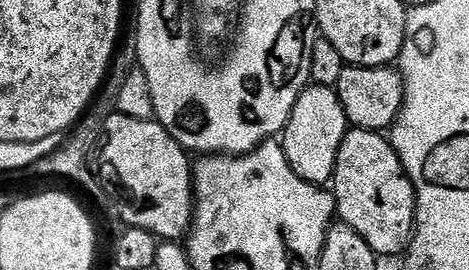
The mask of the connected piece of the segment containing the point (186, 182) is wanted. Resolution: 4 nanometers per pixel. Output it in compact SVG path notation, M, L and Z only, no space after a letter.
M117 112L108 116L108 120L102 125L100 137L96 143L96 157L92 162L92 181L89 183L88 189L90 189L91 196L94 197L112 217L119 218L119 220L122 221L121 225L123 227L135 226L136 228L144 228L148 232L152 232L154 237L159 240L178 242L179 240L185 239L190 229L190 222L194 218L194 180L192 177L191 155L156 120L136 120L132 116L124 116Z

